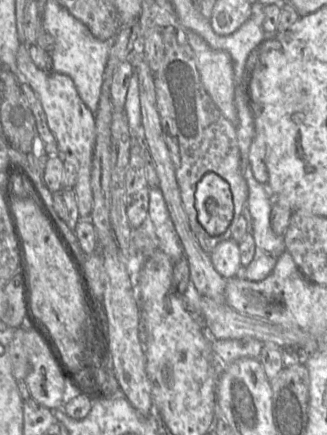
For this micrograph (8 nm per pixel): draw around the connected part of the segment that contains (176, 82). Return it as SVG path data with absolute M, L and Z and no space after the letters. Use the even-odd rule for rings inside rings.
M173 26L164 27L161 36L164 45L164 58L158 70L153 73L156 92L156 108L160 117L163 136L175 168L176 181L190 229L202 250L207 254L211 254L219 243L230 239L233 226L240 217L244 205L247 206L248 185L241 170L241 156L237 141L236 126L224 117L211 96L205 90L196 65L194 51L187 42L187 39L185 39L183 43L180 43L178 41L177 30ZM206 173L216 173L222 177L229 184L233 198L233 219L226 231L217 236L209 235L201 226L195 208L194 194L196 186Z

